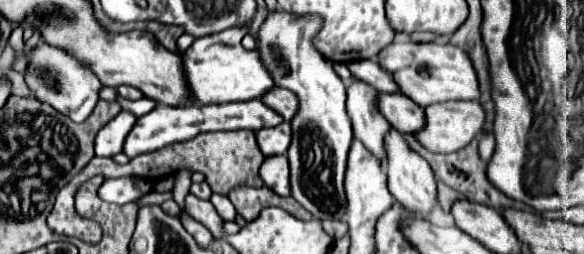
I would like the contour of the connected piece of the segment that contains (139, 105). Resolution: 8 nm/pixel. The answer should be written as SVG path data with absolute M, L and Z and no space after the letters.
M117 95L117 101L120 103L122 109L130 111L136 116L136 118L150 112L156 106L156 102L152 99L148 99L147 97L132 101Z

